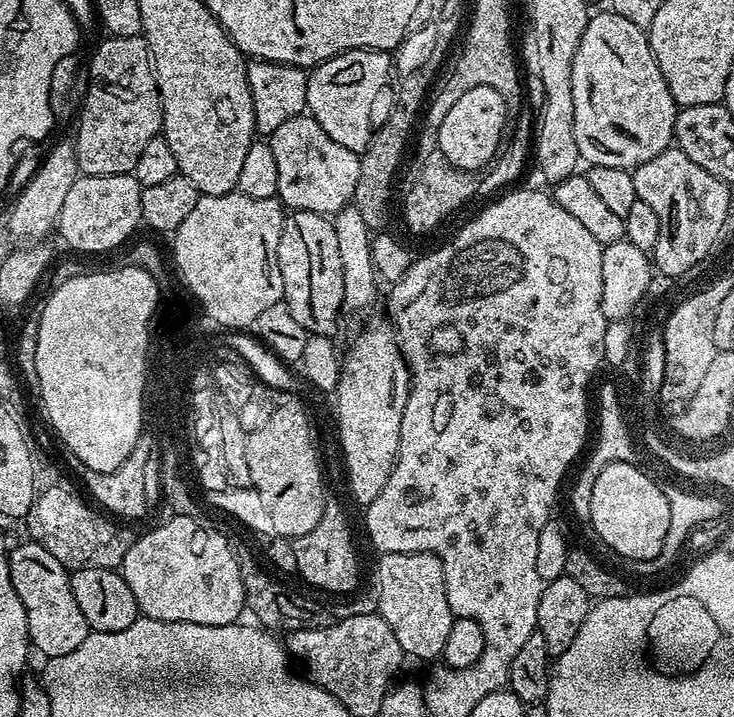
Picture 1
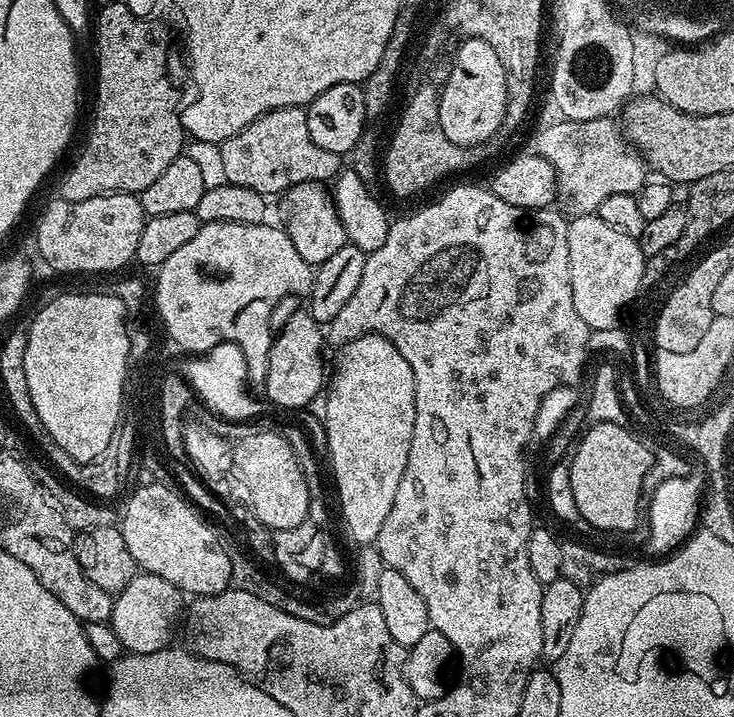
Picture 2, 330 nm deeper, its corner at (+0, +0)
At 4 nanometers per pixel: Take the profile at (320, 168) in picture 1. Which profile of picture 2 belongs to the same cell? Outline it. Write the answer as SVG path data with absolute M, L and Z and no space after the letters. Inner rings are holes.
M302 182L298 186L287 188L278 200L280 216L284 219L282 227L290 242L294 242L294 250L298 250L304 261L313 266L326 262L328 258L338 254L344 244L349 243L333 193L324 188L327 187L321 182Z

